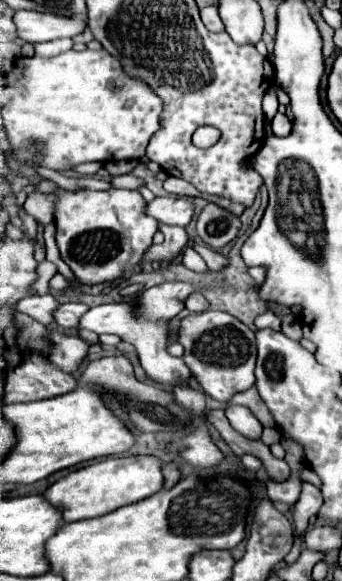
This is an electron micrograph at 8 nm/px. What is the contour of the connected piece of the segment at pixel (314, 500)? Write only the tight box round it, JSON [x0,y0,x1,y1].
[292,482,322,537]

